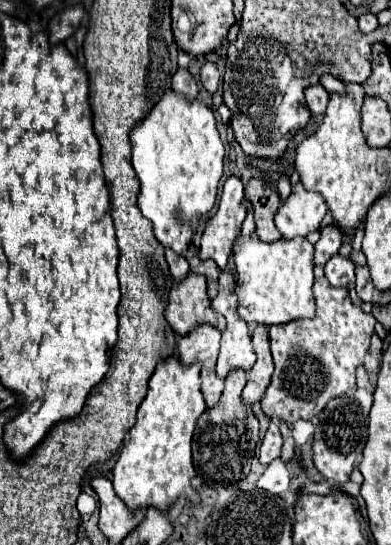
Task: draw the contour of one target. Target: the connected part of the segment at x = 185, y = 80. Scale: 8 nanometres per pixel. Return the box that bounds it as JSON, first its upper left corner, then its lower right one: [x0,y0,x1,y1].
[171,69,199,101]

